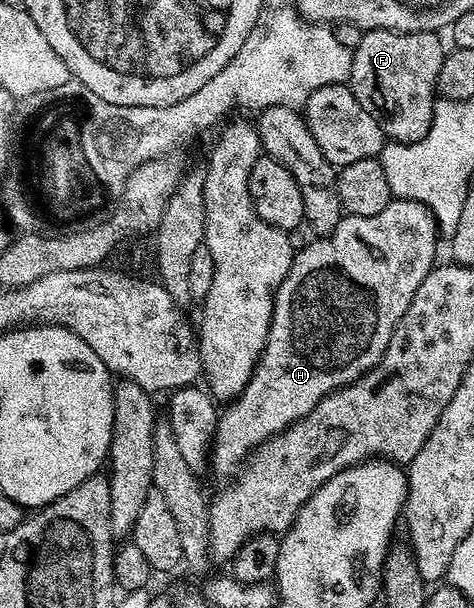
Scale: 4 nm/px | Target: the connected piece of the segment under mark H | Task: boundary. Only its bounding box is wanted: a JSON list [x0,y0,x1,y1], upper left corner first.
[208,198,440,481]

